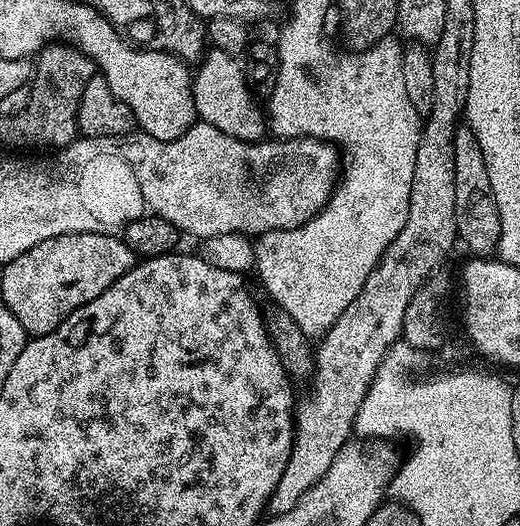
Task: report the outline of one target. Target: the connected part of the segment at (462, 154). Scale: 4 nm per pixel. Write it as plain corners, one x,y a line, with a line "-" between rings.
466,125
456,126
453,137
453,173
456,174
456,229
458,242
471,250
475,257
491,257
496,254
501,237
501,217
497,209
497,201
493,197
493,181
491,171
485,169
485,153
481,153
481,145

